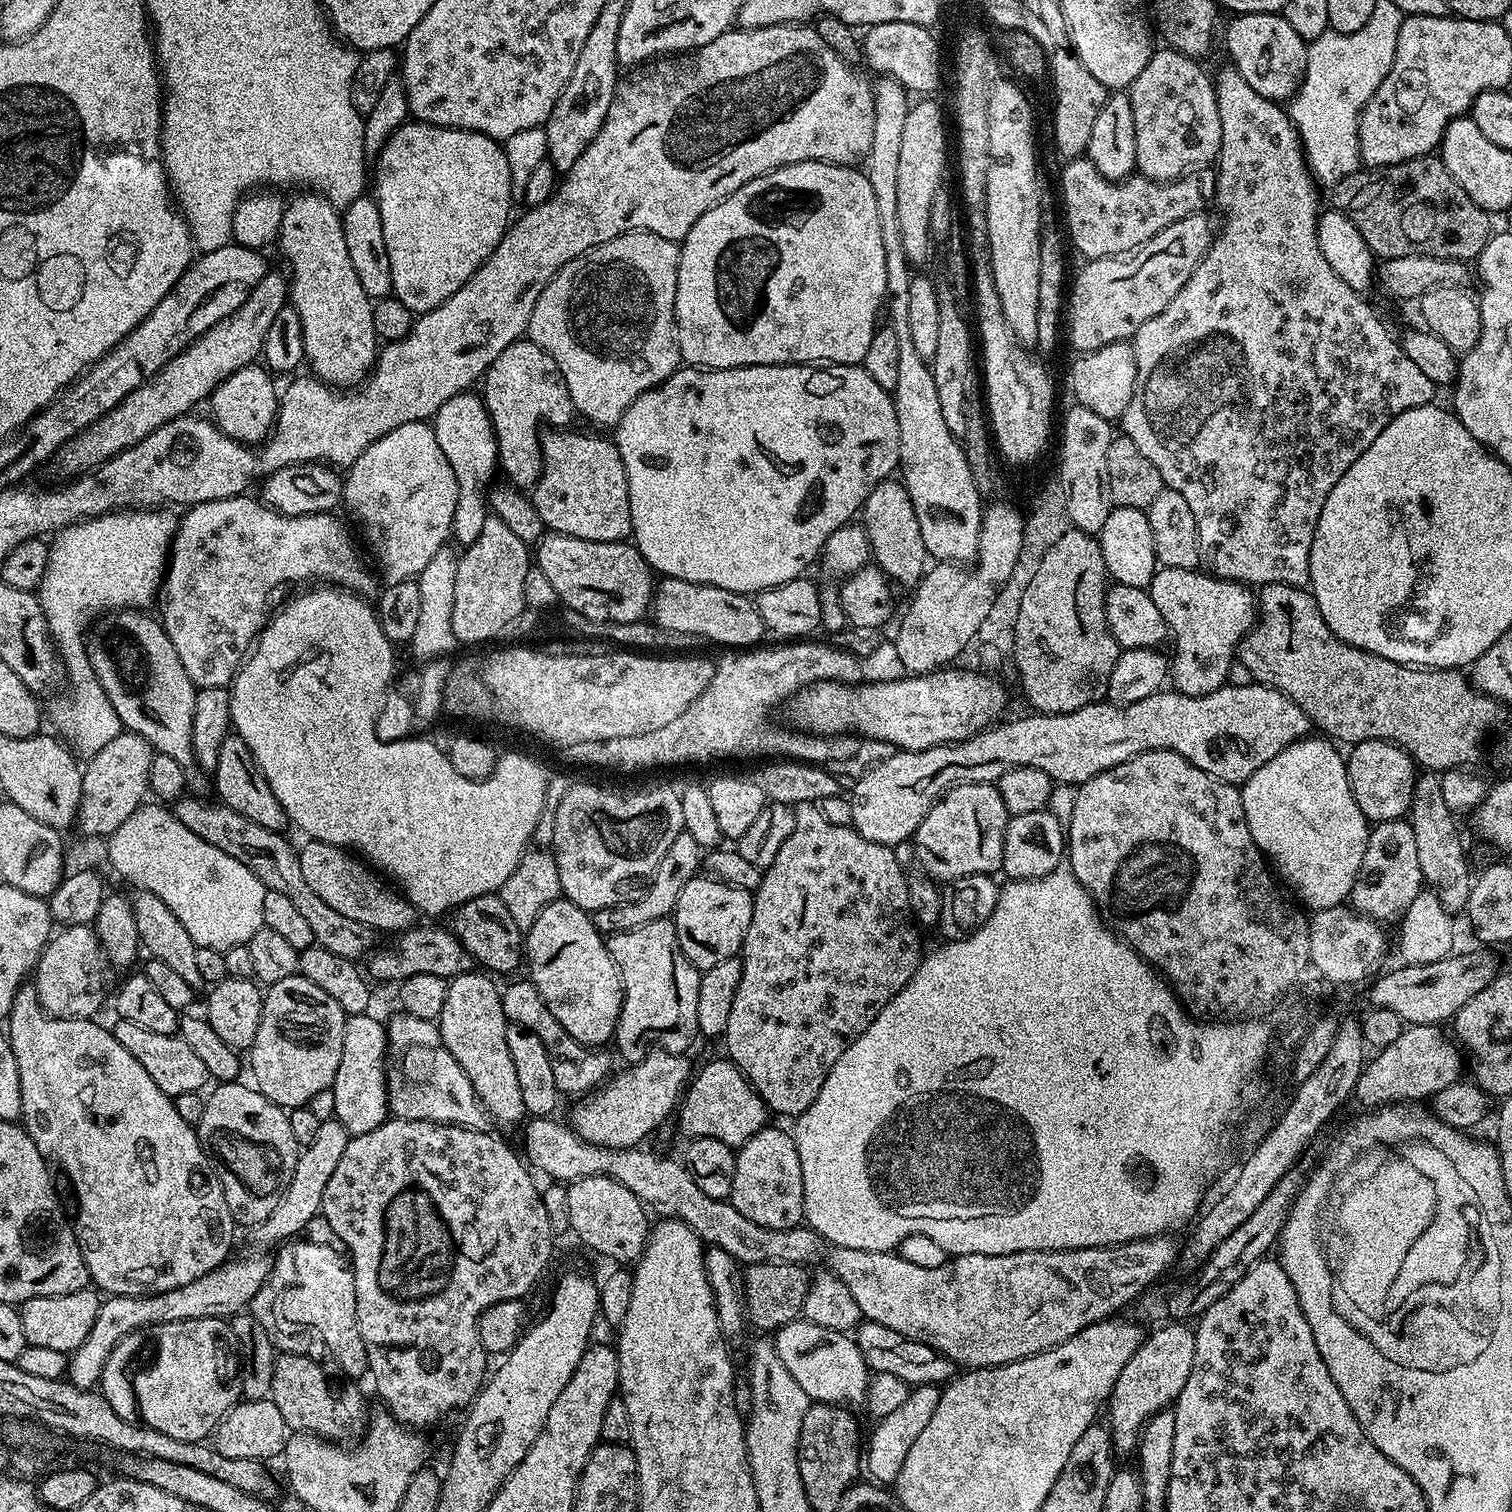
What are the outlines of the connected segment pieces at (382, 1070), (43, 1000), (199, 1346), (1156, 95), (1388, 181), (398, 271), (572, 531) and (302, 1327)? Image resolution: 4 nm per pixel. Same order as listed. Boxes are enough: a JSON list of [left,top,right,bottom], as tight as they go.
[[331,1015,389,1137],[35,924,112,1020],[99,1316,238,1441],[1130,46,1222,182],[1331,154,1494,262],[374,122,512,314],[530,430,632,544],[250,1214,368,1376]]

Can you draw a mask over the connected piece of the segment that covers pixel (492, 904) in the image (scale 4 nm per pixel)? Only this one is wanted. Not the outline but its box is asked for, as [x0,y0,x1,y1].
[450,895,522,973]

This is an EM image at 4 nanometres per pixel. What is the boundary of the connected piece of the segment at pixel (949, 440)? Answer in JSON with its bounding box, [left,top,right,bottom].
[894,336,982,566]

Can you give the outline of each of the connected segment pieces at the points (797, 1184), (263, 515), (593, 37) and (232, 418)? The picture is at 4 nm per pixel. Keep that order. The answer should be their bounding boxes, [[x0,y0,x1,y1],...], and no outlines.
[[730,1126,804,1231],[158,494,364,689],[544,9,621,174],[210,362,278,442]]

